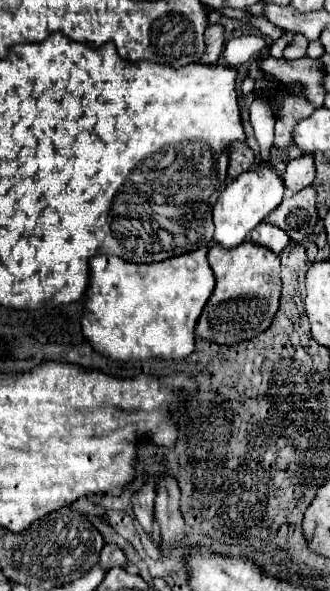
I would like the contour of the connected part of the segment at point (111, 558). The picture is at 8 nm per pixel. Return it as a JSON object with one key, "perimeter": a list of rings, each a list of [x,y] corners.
{"perimeter":[[[105,545],[101,549],[101,557],[99,557],[99,567],[101,569],[109,571],[113,567],[125,567],[125,565],[127,565],[127,557],[117,545]]]}

